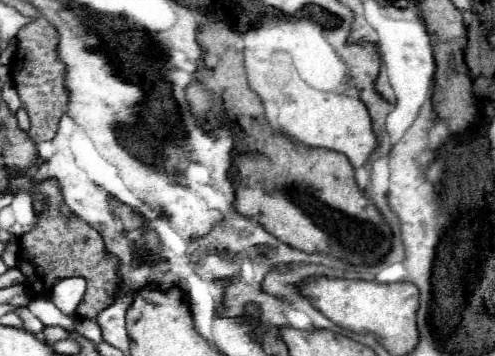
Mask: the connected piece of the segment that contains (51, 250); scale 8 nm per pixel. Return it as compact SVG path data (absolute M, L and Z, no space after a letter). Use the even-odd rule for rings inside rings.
M45 181L45 183L37 185L37 189L47 197L47 209L39 217L37 225L29 233L25 233L19 241L19 245L21 245L19 269L27 275L27 285L33 287L33 291L35 291L35 287L39 287L39 291L43 295L47 293L49 285L53 287L55 281L59 281L67 275L73 275L73 269L75 269L75 275L81 275L87 281L87 291L85 291L85 297L79 305L79 309L77 309L77 315L85 317L85 319L95 319L97 313L113 301L115 285L119 283L117 259L111 257L109 253L105 253L101 235L93 227L83 223L81 219L69 217L67 225L63 225L61 215L65 215L65 213L59 205L61 191L55 181ZM63 245L65 245L65 249L63 249Z

